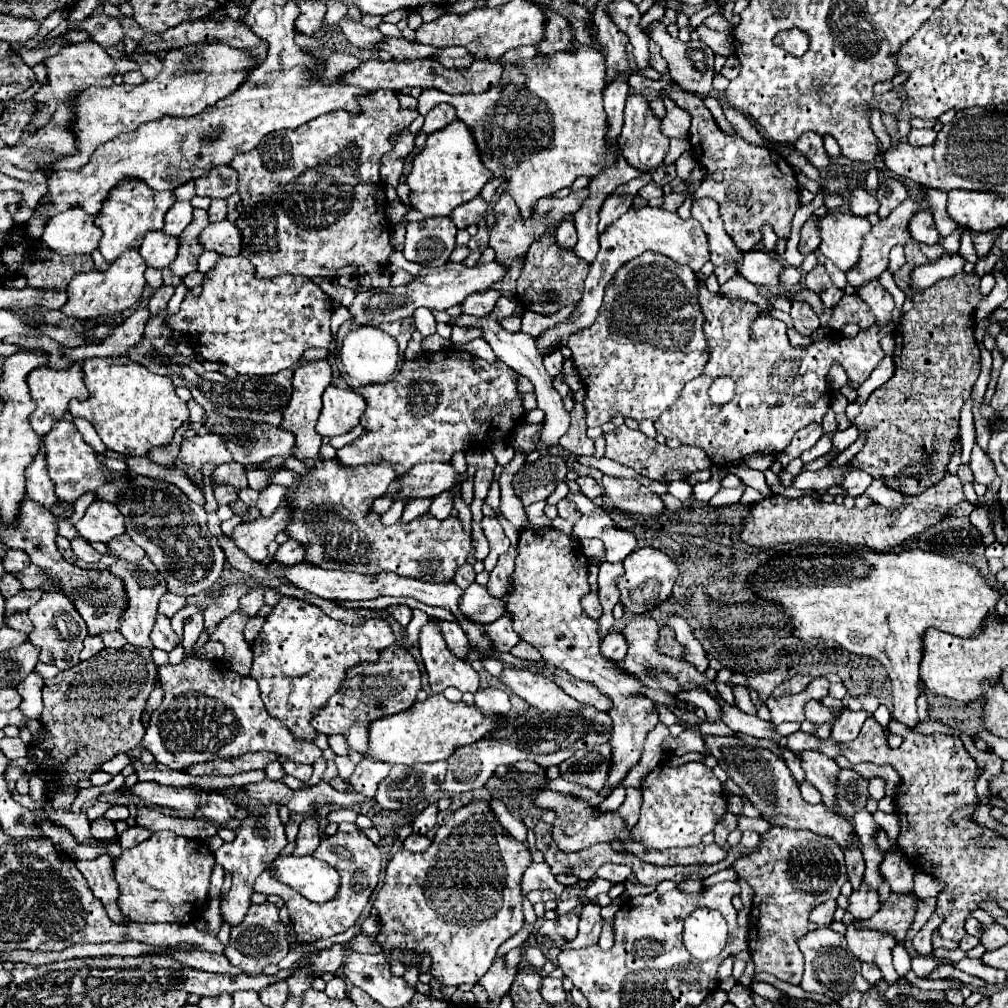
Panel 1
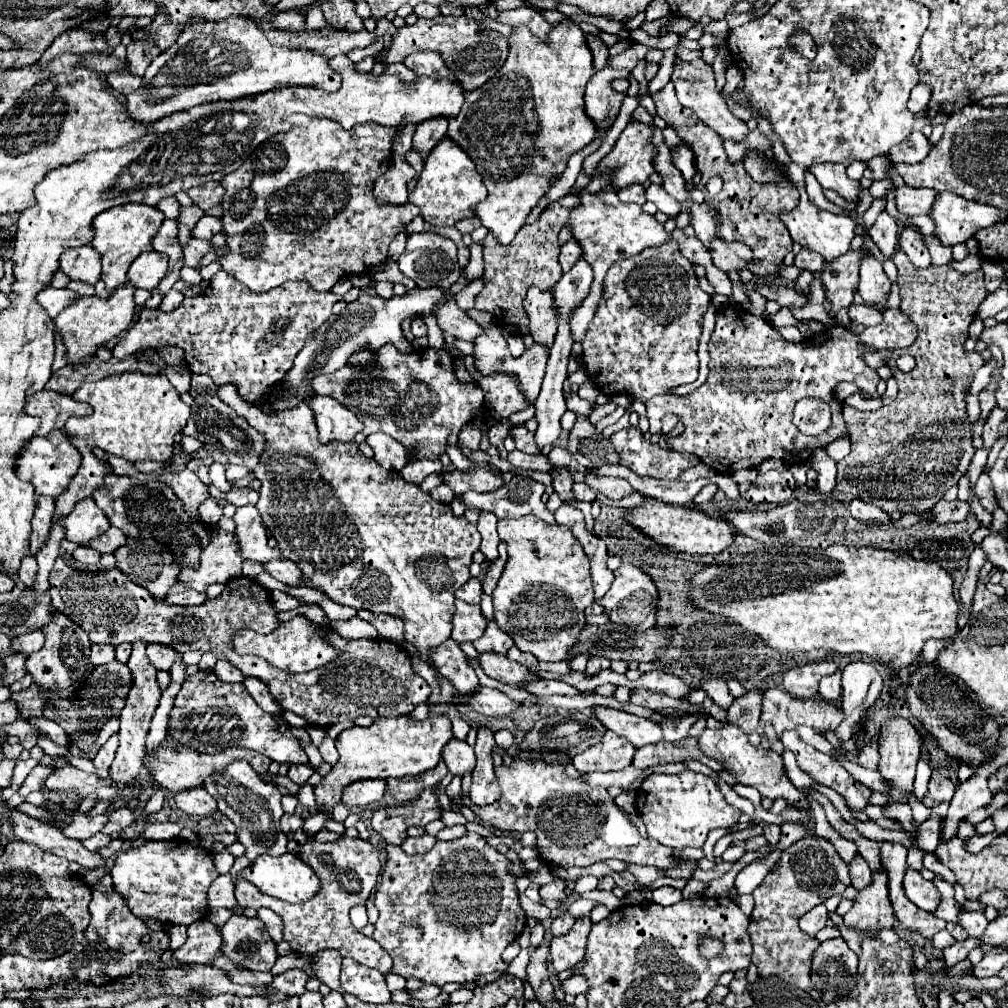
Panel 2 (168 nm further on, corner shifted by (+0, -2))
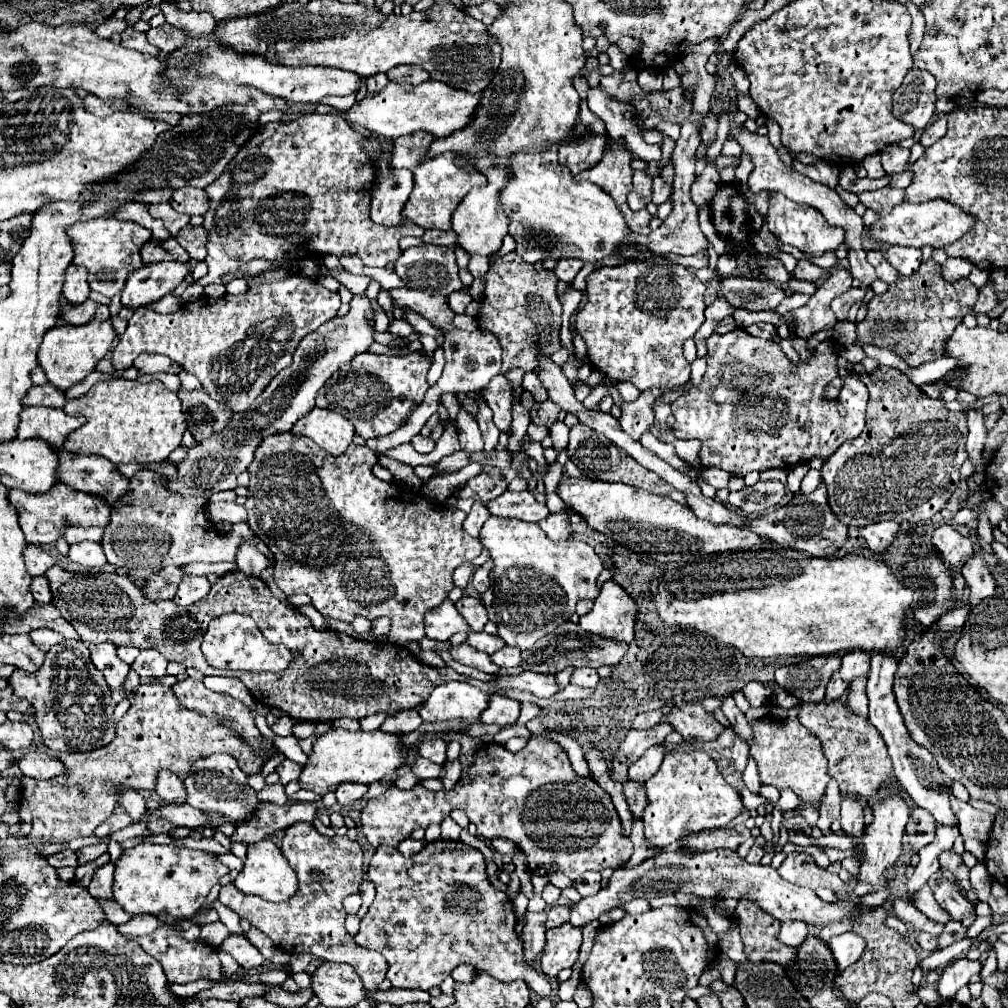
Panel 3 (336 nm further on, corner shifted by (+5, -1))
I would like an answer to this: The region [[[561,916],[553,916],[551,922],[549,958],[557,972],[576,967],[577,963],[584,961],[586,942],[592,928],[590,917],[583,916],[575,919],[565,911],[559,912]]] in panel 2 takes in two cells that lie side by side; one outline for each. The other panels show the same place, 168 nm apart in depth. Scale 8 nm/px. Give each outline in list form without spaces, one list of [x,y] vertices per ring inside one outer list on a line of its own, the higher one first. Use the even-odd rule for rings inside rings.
[[[565,911],[559,912],[561,916],[553,916],[554,920],[551,922],[550,938],[566,936],[574,926],[575,918]]]
[[[590,917],[577,918],[574,926],[566,936],[552,937],[548,940],[549,958],[557,972],[576,967],[577,963],[584,961],[586,942],[592,928]]]

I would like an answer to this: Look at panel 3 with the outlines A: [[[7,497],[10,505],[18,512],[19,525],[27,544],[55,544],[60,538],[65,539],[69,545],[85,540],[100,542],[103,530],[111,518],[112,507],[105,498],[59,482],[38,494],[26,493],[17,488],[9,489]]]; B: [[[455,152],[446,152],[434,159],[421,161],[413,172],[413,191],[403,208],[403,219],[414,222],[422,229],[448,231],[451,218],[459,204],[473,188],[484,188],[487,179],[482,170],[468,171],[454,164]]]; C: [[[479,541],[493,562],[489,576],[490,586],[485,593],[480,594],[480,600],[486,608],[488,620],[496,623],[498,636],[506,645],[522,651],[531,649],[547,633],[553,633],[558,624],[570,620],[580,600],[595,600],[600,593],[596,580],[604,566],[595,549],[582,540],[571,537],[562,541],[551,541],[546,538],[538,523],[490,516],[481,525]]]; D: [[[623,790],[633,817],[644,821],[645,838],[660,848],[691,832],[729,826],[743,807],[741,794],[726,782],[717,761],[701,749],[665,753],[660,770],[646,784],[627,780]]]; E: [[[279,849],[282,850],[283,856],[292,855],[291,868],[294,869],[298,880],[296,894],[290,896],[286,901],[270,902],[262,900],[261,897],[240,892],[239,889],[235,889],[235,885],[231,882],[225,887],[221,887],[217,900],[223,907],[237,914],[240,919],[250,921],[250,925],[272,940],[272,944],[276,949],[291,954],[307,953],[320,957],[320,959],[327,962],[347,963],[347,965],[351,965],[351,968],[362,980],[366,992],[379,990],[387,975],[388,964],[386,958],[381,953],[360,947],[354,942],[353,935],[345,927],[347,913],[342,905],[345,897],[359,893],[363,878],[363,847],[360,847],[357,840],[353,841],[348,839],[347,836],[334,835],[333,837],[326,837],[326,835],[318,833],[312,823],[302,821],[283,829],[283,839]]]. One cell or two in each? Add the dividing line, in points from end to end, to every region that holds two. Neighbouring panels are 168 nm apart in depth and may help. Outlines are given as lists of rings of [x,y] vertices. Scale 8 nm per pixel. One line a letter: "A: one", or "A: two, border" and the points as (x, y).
A: two, border (103, 529), (92, 525), (68, 525), (64, 529), (62, 537)
B: one
C: one
D: two, border (645, 784), (647, 802), (643, 809), (642, 817)
E: one

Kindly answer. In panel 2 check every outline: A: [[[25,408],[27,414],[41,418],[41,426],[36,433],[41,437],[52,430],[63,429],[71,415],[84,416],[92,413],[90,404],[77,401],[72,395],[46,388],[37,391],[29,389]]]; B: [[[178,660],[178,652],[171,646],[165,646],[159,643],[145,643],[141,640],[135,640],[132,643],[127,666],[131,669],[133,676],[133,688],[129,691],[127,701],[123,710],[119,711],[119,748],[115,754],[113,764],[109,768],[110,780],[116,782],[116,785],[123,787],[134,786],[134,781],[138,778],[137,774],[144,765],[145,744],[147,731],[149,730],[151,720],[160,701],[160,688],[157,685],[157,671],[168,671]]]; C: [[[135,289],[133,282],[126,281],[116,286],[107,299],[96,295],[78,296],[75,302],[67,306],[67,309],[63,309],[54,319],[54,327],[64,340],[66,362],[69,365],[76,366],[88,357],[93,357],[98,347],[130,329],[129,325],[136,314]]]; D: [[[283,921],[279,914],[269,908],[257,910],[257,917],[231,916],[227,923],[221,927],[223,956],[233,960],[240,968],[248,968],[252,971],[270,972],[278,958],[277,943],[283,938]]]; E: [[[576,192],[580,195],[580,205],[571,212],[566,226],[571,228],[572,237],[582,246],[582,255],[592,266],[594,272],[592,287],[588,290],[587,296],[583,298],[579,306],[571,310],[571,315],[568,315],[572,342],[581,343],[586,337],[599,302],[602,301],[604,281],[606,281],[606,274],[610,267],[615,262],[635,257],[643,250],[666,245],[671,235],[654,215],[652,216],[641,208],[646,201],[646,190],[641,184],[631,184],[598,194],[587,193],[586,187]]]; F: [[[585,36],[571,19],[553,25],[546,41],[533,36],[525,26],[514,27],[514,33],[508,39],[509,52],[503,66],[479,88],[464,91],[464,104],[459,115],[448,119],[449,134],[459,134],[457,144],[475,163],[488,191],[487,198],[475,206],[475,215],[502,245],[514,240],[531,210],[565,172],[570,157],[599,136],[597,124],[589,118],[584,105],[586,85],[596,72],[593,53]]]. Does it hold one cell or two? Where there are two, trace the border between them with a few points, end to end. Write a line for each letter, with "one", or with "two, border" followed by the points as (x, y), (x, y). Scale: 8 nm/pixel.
A: one
B: two, border (146, 643), (146, 655), (157, 670)
C: one
D: two, border (257, 916), (265, 932), (276, 943)
E: two, border (616, 190), (616, 195), (620, 199), (634, 201), (640, 205)
F: one

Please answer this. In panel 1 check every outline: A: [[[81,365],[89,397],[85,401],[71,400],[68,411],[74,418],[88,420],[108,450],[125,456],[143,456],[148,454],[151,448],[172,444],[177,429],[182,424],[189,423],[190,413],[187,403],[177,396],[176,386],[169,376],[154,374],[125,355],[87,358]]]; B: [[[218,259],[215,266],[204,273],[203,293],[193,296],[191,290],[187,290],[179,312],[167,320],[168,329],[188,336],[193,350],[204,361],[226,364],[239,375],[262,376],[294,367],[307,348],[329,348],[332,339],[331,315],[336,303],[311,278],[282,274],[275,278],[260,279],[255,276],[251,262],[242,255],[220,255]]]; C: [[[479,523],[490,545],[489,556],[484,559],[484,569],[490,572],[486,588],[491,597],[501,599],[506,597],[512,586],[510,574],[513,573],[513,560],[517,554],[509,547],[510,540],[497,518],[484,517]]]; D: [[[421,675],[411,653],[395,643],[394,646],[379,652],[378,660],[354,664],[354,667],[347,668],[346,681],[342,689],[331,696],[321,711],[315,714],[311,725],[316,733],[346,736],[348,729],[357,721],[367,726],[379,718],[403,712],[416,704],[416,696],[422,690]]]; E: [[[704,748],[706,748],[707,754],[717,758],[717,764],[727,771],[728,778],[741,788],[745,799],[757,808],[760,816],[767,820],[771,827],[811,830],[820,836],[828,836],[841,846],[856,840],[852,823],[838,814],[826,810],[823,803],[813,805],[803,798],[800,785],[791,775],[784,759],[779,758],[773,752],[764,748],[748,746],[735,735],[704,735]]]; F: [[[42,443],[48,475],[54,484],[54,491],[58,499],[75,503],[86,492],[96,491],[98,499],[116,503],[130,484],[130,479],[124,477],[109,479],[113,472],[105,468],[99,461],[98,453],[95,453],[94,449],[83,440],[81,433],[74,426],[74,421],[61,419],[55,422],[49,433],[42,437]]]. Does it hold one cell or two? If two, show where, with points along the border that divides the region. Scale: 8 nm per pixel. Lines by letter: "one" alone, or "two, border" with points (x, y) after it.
A: one
B: one
C: two, border (509, 547), (497, 559), (490, 572)
D: one
E: one
F: one

